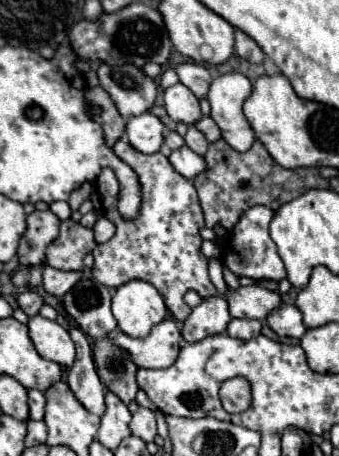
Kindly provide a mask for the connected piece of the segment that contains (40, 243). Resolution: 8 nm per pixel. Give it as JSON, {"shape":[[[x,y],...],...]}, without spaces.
{"shape":[[[35,210],[27,216],[27,232],[19,242],[19,264],[41,266],[45,264],[45,250],[59,236],[59,218],[51,210]]]}

